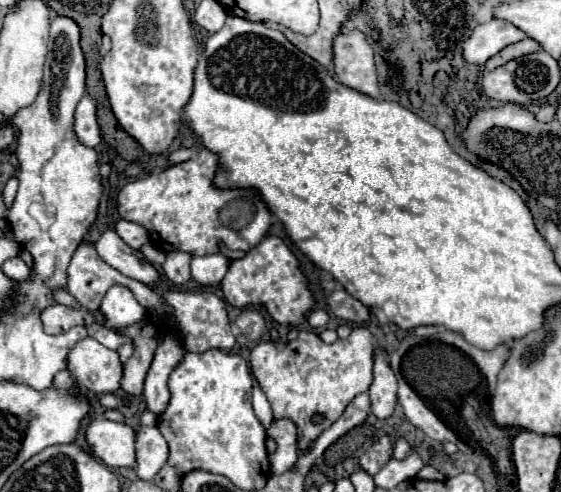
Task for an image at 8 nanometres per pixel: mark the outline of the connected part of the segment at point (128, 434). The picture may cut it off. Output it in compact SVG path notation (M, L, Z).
M94 419L86 429L92 453L110 469L136 467L136 433L126 423Z

